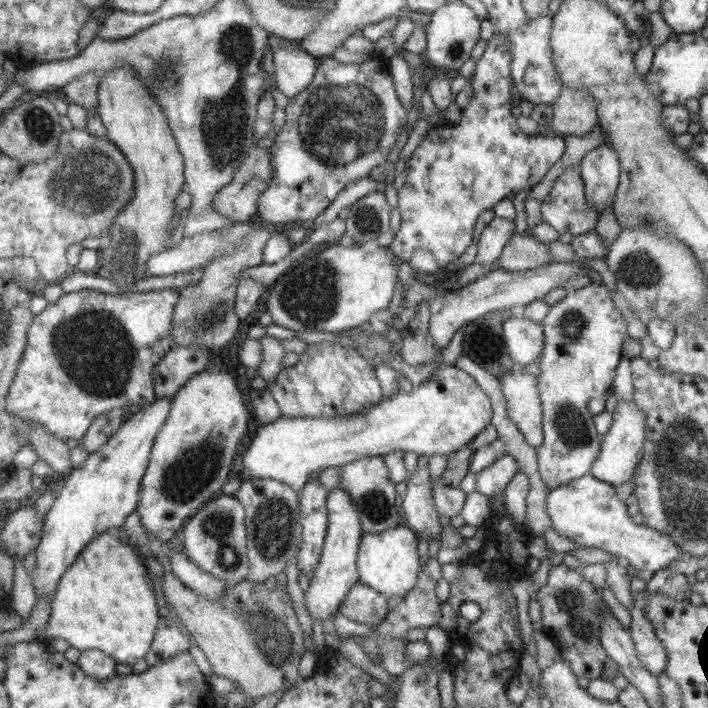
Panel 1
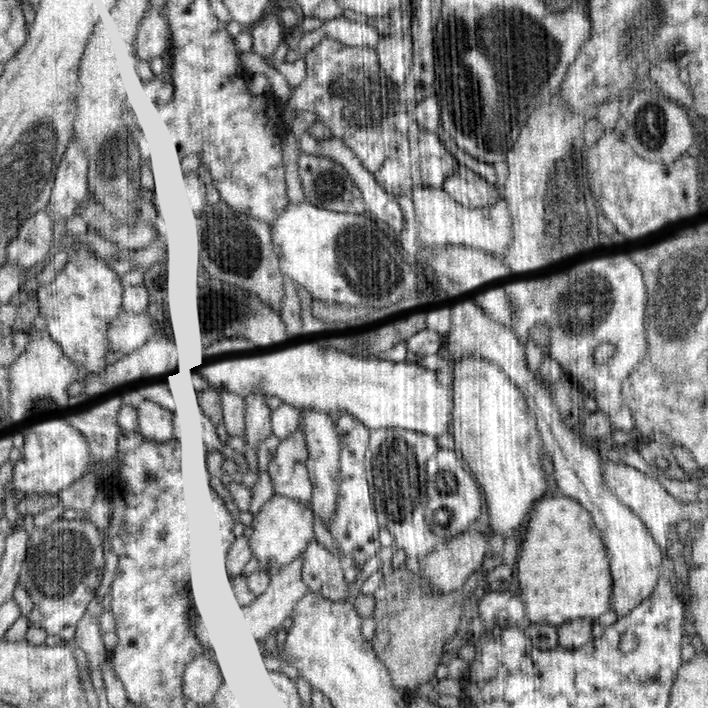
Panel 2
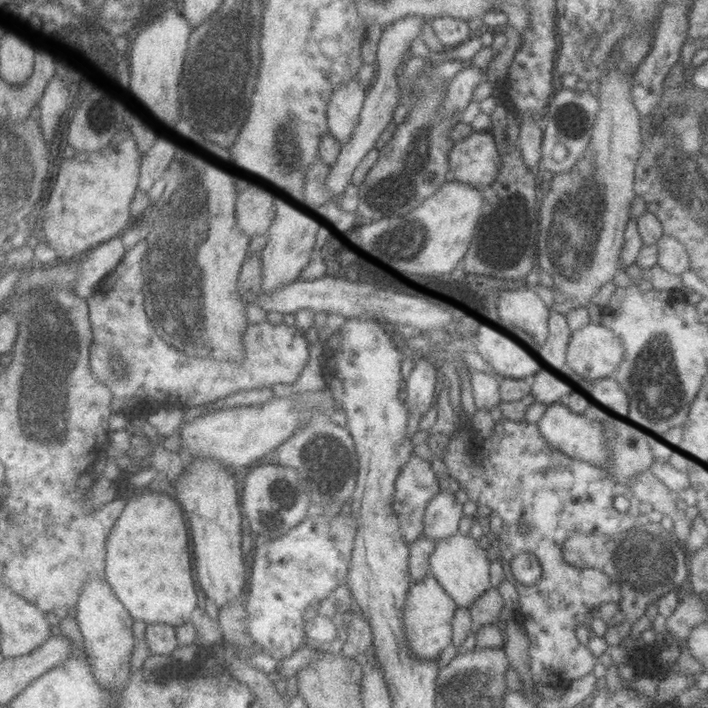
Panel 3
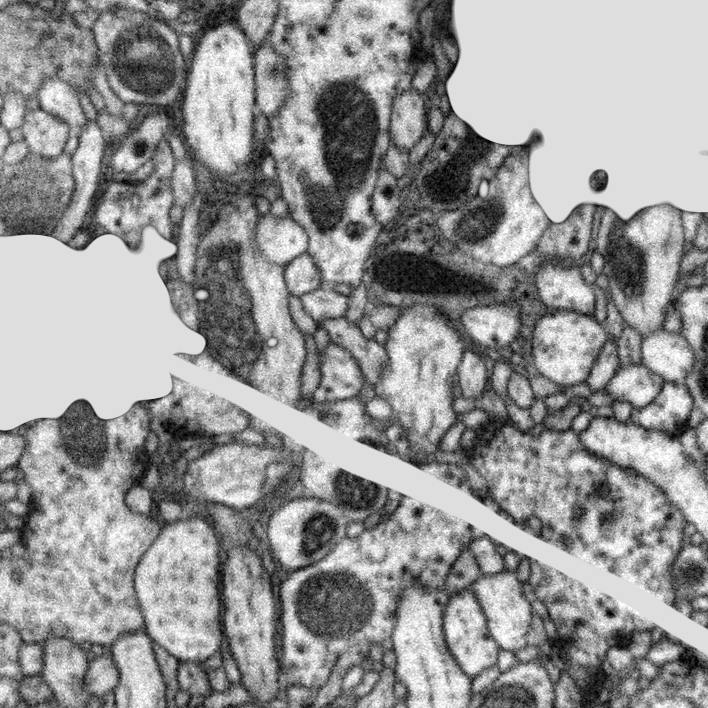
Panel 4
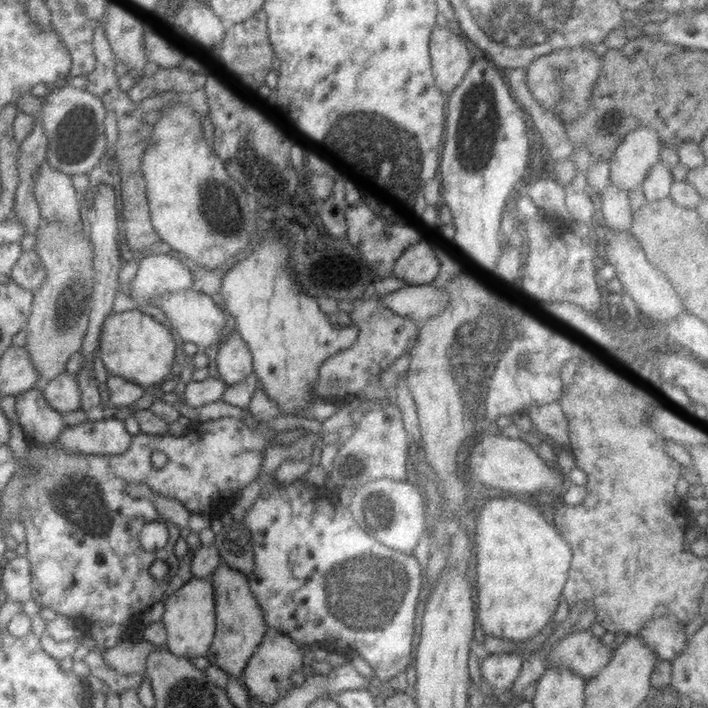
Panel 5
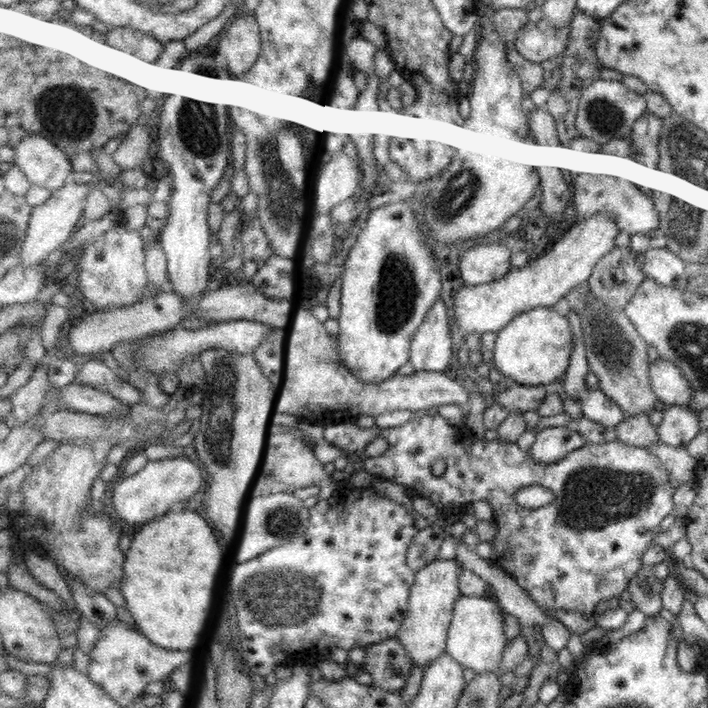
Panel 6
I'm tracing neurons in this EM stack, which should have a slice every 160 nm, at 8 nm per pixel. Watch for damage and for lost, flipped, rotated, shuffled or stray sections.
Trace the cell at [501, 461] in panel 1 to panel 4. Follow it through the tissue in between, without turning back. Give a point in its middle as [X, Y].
[656, 456]

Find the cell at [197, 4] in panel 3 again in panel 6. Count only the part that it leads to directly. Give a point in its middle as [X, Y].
[240, 43]

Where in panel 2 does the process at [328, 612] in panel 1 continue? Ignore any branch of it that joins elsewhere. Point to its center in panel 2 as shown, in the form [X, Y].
[320, 437]

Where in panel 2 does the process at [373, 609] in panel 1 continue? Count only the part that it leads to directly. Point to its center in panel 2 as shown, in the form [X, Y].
[323, 573]

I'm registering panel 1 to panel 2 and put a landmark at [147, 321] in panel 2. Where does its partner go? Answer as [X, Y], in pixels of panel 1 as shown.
[519, 344]

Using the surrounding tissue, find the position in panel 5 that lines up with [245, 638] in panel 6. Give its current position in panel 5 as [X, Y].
[393, 637]

